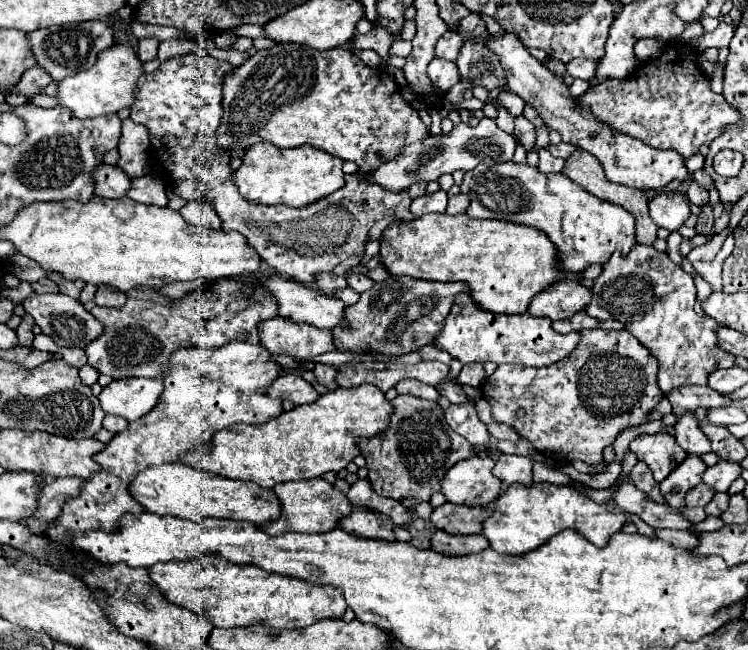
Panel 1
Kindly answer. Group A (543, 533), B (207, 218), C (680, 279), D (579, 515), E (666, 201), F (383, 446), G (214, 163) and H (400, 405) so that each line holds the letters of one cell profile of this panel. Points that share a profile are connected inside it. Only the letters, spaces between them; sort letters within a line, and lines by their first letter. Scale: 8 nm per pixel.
A D
B
C
E
F H
G

